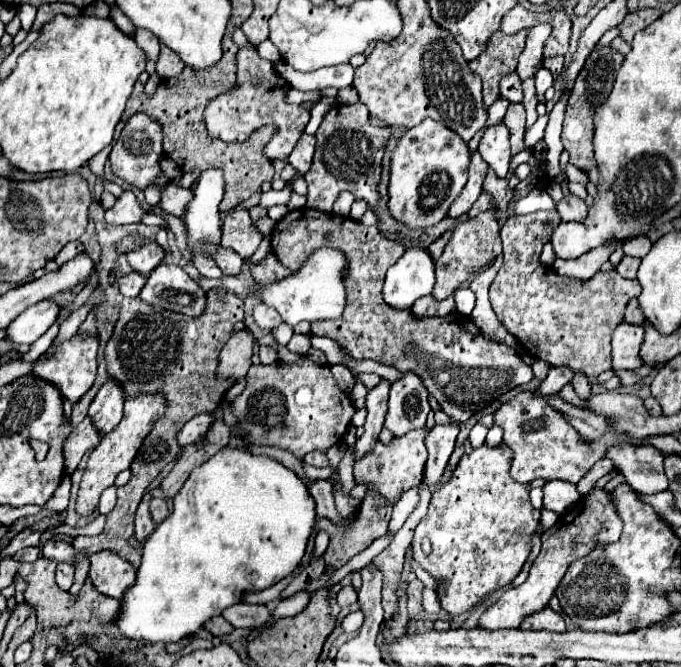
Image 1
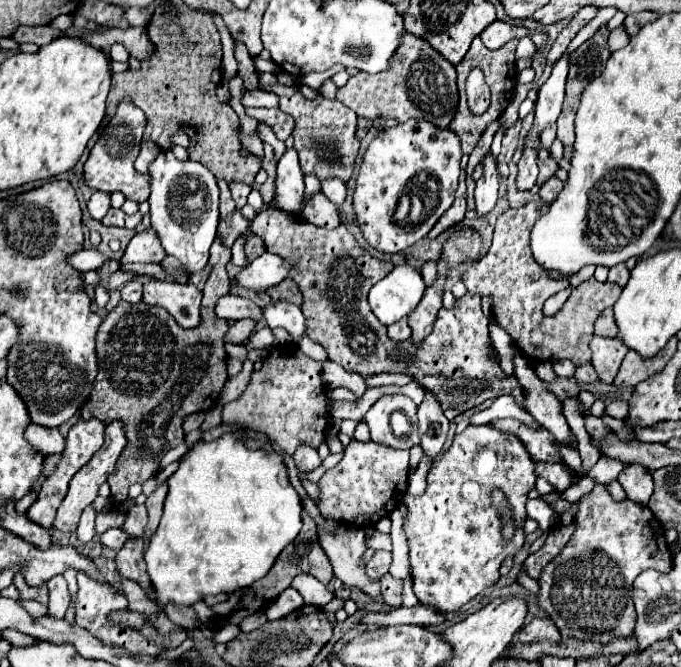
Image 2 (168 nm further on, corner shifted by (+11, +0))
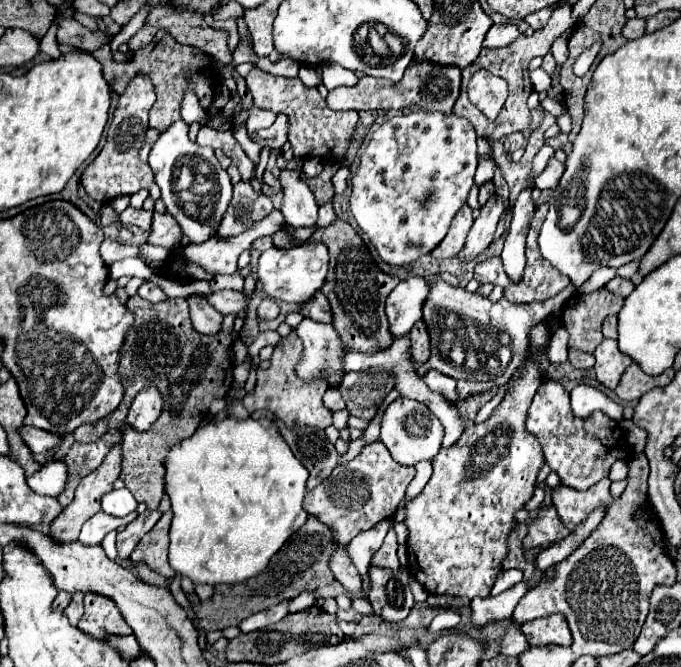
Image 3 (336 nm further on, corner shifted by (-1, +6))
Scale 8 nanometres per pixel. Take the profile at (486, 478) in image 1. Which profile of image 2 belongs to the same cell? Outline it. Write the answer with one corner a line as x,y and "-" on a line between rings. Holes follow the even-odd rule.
470,425
460,435
454,437
454,443
440,459
434,461
432,469
426,475
426,491
418,497
404,495
402,503
408,507
408,517
404,521
404,533
408,537
410,549
410,573
414,581
414,593
424,605
432,605
442,613
454,613
464,607
470,599
480,595
484,589
492,587
500,579
500,565
508,555
514,555
524,545
522,523
526,519
524,503
528,491
534,489
536,473
534,461
528,457
522,441
516,435
494,429
492,425
-
502,489
514,519
514,537
506,541
500,533
500,513
492,503
492,491

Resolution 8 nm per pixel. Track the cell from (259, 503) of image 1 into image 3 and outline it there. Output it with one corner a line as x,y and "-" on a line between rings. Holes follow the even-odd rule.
224,419
220,423
208,423
192,437
174,445
166,465
166,491
172,501
172,525
170,525
170,567
176,573
188,577
194,585
216,583
244,583
252,575
260,575
276,551
298,531
308,513
302,507
306,495
308,469
292,455
288,443
284,443
278,429
270,419

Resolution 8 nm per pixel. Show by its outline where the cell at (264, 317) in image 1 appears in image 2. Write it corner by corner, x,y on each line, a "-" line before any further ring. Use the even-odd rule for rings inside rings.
228,293
224,297
218,299
216,307
214,307
214,313
226,321
238,321
238,319
244,319
244,317
256,317
256,321
262,319
262,309
256,307
250,299
244,299
244,297
238,297
234,293

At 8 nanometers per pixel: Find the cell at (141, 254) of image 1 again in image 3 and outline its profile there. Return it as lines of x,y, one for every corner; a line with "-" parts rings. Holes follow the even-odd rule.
154,213
148,243
156,245
156,247
164,247
164,249
176,249
176,247
180,247
180,241
182,241
182,231
180,231
178,223
172,219
172,215

